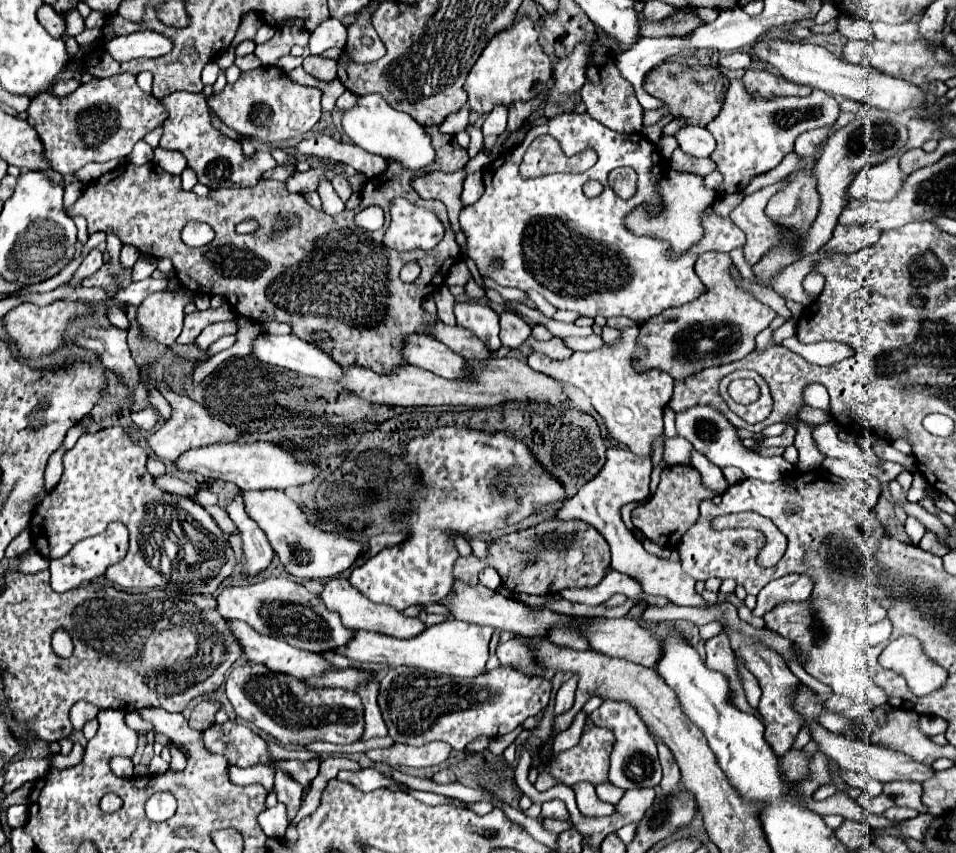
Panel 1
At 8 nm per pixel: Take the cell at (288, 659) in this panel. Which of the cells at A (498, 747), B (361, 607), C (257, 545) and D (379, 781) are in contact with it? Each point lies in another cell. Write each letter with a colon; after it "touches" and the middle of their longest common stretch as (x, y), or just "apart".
A: apart
B: apart
C: apart
D: apart

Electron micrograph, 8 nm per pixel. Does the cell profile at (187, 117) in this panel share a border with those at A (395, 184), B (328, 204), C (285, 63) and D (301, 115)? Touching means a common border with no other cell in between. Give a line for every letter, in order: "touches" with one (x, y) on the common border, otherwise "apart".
A: touches (237, 186)
B: apart
C: apart
D: touches (207, 104)

